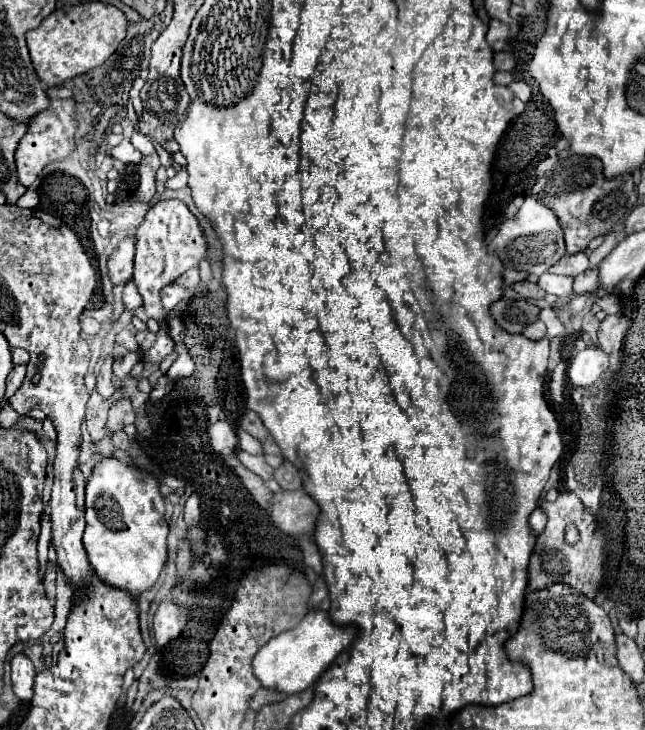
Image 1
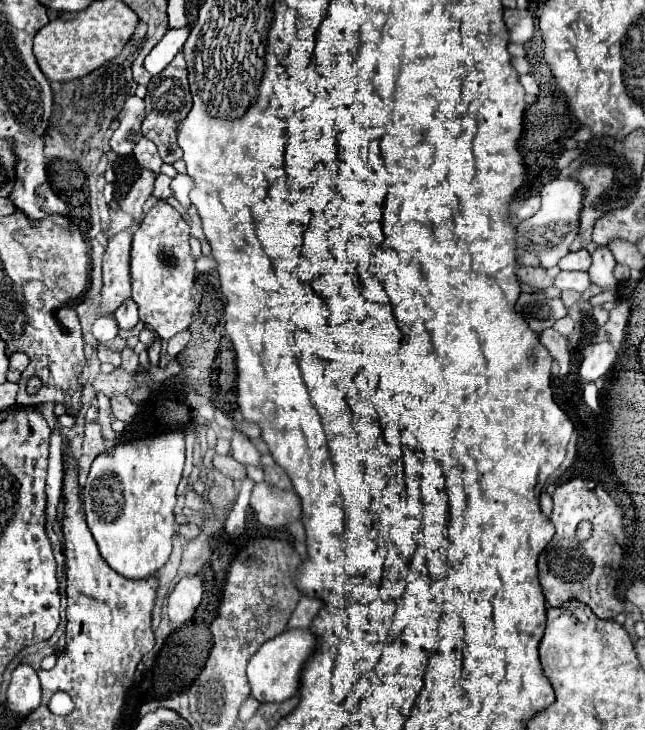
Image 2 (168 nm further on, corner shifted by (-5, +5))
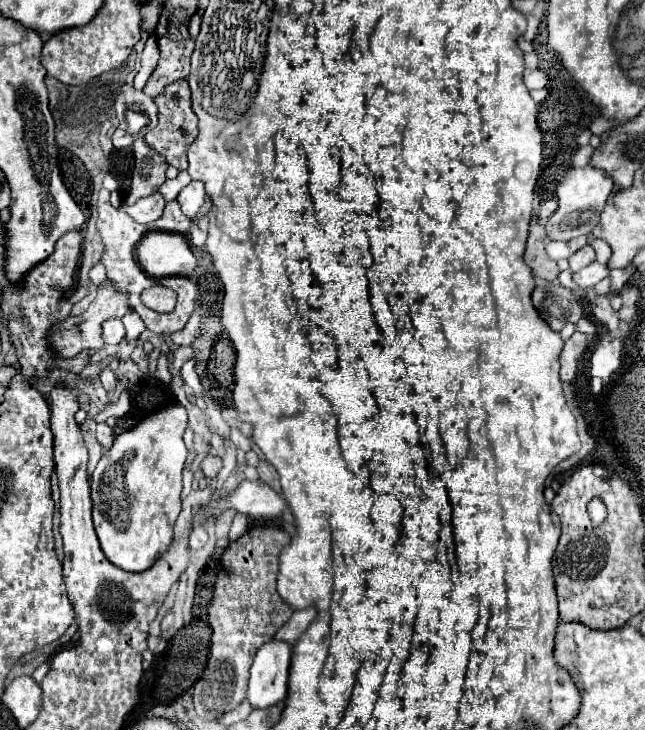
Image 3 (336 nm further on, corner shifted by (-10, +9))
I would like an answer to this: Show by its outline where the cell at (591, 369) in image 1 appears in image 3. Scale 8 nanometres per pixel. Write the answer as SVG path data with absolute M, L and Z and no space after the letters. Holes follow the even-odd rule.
M608 340L596 346L590 358L590 374L602 380L610 378L622 364L622 340Z

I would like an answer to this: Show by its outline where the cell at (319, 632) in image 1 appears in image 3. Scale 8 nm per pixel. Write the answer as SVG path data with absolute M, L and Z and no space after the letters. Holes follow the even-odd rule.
M276 640L266 642L250 668L248 702L252 708L268 708L286 698L292 650Z

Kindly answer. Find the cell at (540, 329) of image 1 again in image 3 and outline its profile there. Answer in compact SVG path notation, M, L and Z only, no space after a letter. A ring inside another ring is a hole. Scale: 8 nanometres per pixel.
M574 332L572 338L566 340L564 344L564 350L560 354L560 364L562 364L562 370L560 370L560 378L562 382L566 384L572 384L576 380L576 370L578 370L578 364L582 360L582 354L586 352L588 348L588 336L580 334L580 332Z

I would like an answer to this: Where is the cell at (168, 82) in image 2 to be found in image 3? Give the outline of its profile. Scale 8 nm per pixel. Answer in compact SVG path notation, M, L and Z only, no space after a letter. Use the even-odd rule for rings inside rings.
M186 80L172 82L164 90L164 96L156 98L156 106L158 106L158 126L154 126L150 132L146 132L144 138L156 152L160 152L162 156L168 158L168 164L176 166L178 170L186 170L188 168L186 150L196 140L196 134L198 134L198 118L192 112L192 106L190 106L190 86L188 86L188 82Z

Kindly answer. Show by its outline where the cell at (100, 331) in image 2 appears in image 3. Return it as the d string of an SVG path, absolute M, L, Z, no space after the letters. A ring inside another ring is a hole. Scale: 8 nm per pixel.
M108 320L104 324L104 342L106 344L120 344L124 338L122 320Z

